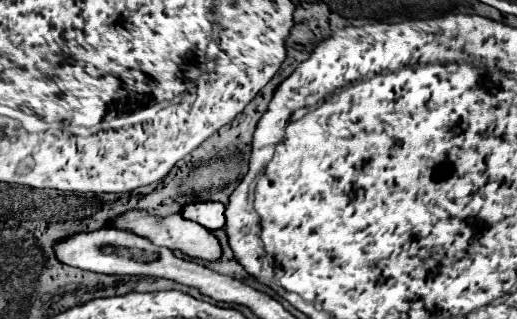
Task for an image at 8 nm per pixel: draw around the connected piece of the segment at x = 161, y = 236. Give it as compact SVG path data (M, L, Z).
M131 210L131 212L125 212L123 216L115 218L113 220L113 226L115 228L121 228L121 230L125 228L125 230L135 232L139 236L145 236L145 238L149 238L157 246L165 246L169 250L181 250L185 256L189 256L193 260L215 262L223 254L219 240L211 232L207 232L207 228L203 228L203 226L191 222L191 220L185 220L183 216L169 216L167 220L155 220L155 216L147 216L147 212Z

